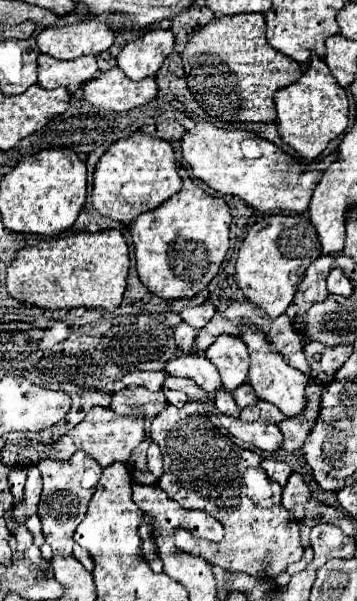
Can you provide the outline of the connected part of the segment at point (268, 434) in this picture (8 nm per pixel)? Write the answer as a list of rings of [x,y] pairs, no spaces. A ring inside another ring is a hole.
[[[213,405],[213,411],[217,415],[217,419],[221,421],[221,425],[237,439],[245,441],[245,443],[251,443],[255,447],[261,447],[263,451],[277,451],[281,447],[281,431],[277,429],[277,425],[269,423],[269,421],[245,421],[241,417],[229,417],[229,415],[223,415],[215,409]]]

